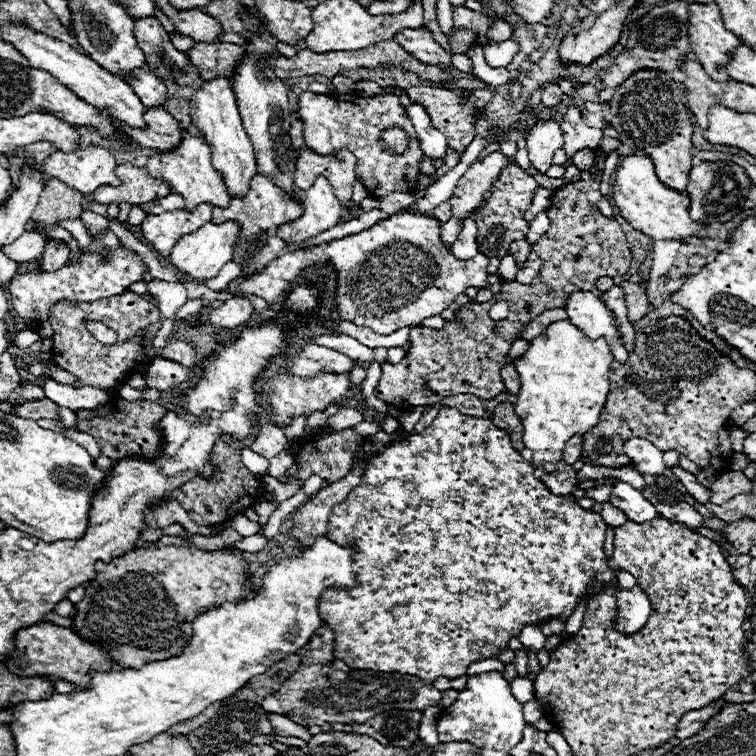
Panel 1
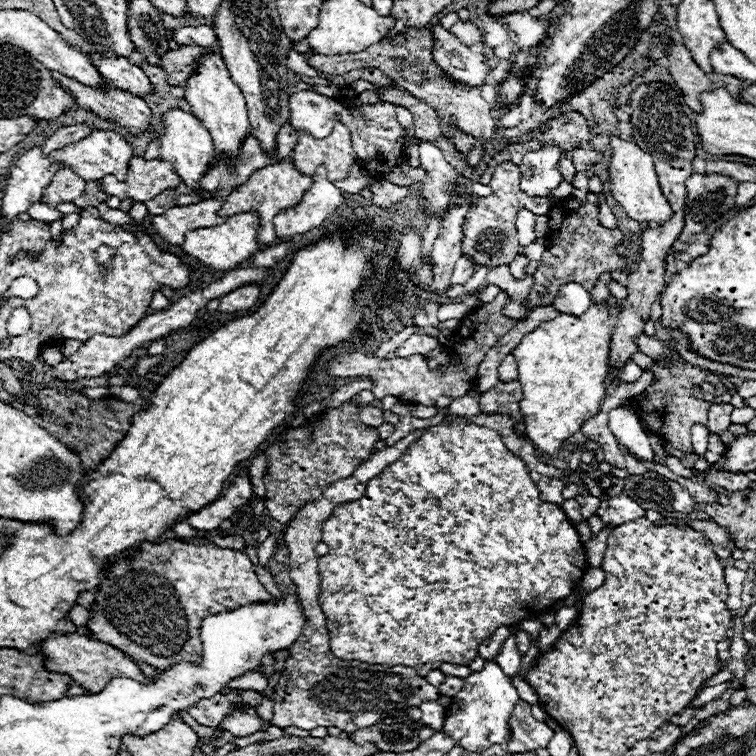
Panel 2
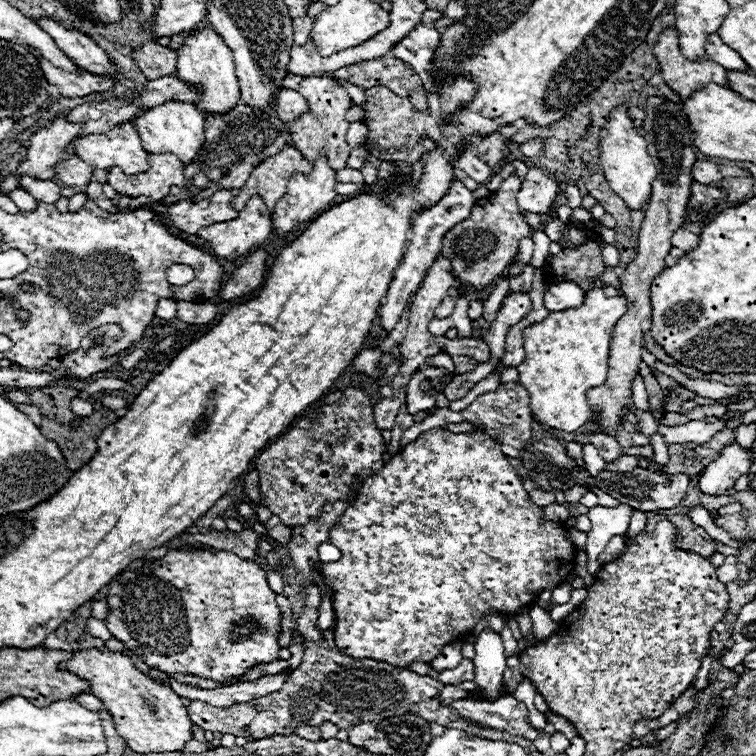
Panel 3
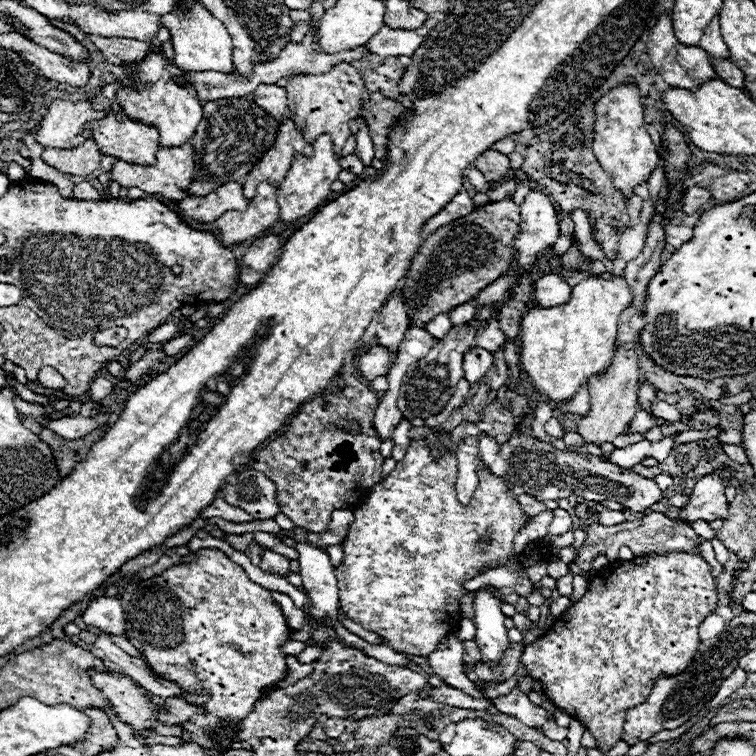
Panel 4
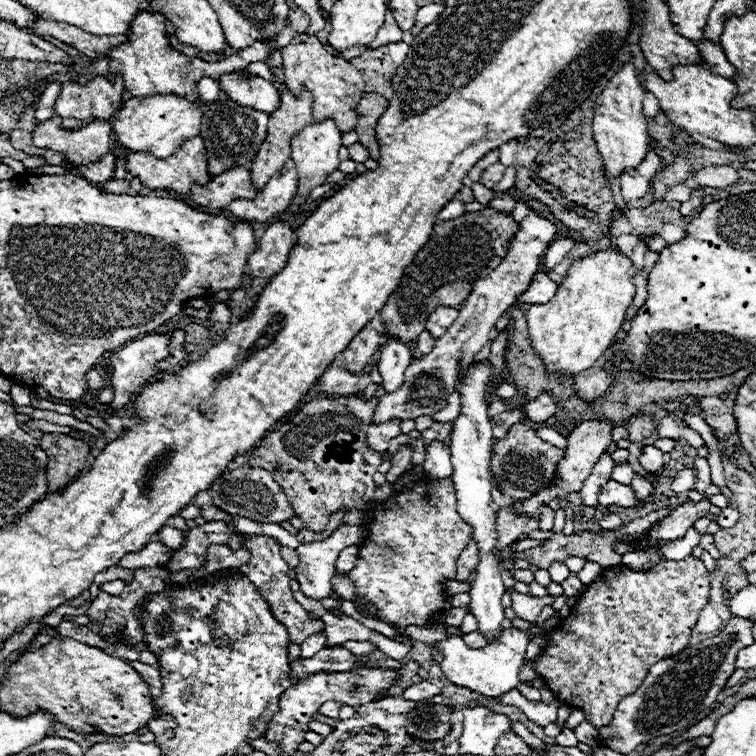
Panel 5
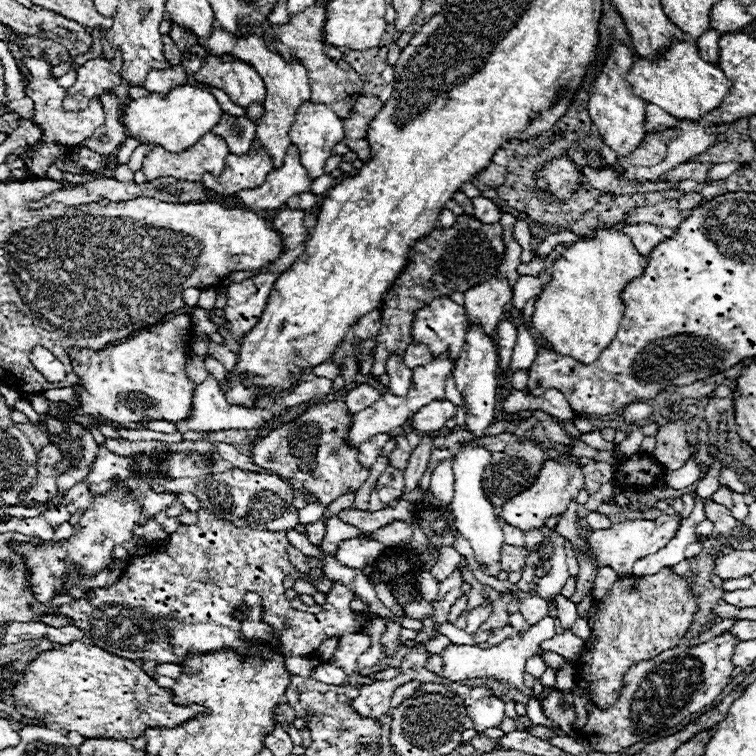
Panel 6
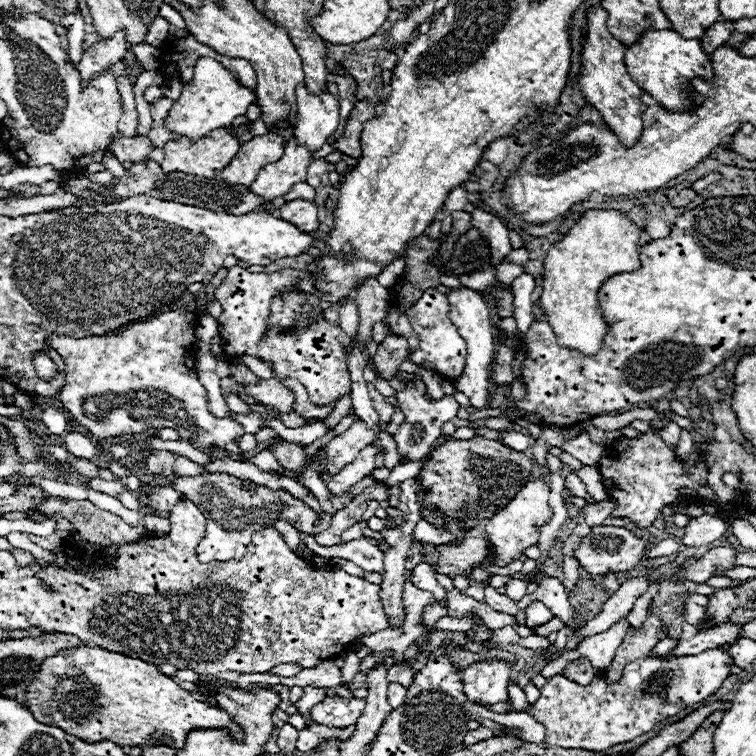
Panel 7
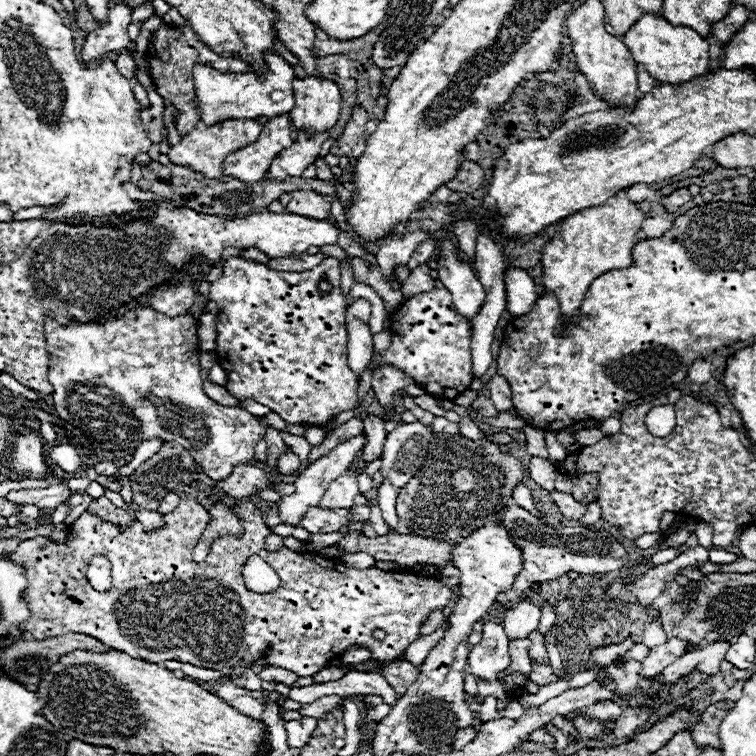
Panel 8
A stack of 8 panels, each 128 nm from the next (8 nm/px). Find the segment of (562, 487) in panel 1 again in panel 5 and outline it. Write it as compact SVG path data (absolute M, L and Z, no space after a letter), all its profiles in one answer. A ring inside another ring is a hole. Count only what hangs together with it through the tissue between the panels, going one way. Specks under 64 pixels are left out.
M504 506L496 510L496 530L498 530L498 542L494 550L504 550L510 546L514 540L518 540L520 534L528 534L532 530L538 530L540 520L526 516L526 514L516 514L512 506ZM472 540L468 546L466 546L466 550L460 554L460 558L458 558L458 580L468 580L468 576L470 576L470 572L478 566L478 562L480 562L480 552L478 552L478 544Z

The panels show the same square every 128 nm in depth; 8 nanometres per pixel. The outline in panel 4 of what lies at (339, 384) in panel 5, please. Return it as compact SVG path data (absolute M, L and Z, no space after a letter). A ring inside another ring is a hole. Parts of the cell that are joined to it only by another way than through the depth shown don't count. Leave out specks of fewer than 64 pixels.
M374 344L370 346L368 352L364 352L358 360L356 360L356 366L360 370L360 374L368 380L374 380L378 376L386 376L392 362L396 360L396 354L382 348L380 344Z

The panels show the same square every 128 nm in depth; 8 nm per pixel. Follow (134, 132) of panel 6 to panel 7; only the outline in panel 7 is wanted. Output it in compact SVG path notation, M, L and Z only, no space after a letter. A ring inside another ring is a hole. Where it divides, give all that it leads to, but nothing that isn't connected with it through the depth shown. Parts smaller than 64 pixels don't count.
M200 58L196 62L196 68L194 68L194 80L188 82L182 88L180 98L172 102L172 106L170 106L170 110L164 118L164 126L170 132L176 132L180 136L190 138L190 142L196 142L196 140L200 140L202 136L206 136L208 132L212 132L216 128L230 126L232 120L236 116L244 114L246 108L254 102L256 102L256 94L242 88L234 80L234 76L228 70L224 70L216 60Z

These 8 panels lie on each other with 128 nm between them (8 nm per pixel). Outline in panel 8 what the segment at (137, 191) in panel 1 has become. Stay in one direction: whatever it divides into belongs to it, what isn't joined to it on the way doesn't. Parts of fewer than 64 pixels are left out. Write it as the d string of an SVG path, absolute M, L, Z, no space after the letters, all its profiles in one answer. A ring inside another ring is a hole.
M226 120L218 126L202 126L202 122L198 122L198 126L186 134L178 144L170 146L168 158L172 164L178 166L186 166L190 170L196 170L200 174L204 174L206 178L220 178L222 176L222 162L228 154L232 154L234 150L240 150L248 144L252 144L258 134L260 134L262 126L256 120Z

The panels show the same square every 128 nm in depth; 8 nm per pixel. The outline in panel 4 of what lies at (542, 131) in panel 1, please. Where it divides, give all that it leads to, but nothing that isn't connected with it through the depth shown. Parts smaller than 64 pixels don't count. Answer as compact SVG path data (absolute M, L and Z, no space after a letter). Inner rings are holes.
M540 190L528 192L528 196L524 198L524 202L520 206L520 214L522 214L522 234L518 234L518 242L514 242L514 248L518 250L516 266L520 272L528 272L528 266L534 264L538 260L538 256L544 254L546 250L550 250L550 246L558 240L560 230L558 230L558 218L556 218L554 204Z

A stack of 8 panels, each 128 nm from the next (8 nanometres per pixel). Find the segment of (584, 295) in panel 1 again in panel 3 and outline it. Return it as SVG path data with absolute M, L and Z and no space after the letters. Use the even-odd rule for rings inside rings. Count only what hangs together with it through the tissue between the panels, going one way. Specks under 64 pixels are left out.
M556 282L544 292L544 306L550 312L580 308L584 304L584 290L576 282ZM636 374L634 382L632 382L632 402L634 402L634 408L648 410L648 398L646 398L646 390L644 390L644 380L642 380L640 374Z

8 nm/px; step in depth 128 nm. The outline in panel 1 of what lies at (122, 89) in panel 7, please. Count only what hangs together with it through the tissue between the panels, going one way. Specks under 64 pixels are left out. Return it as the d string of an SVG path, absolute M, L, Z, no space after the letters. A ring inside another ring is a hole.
M48 180L40 194L40 202L32 214L32 220L38 224L36 234L46 234L44 226L58 226L58 220L80 218L82 214L82 194L70 190L64 182Z

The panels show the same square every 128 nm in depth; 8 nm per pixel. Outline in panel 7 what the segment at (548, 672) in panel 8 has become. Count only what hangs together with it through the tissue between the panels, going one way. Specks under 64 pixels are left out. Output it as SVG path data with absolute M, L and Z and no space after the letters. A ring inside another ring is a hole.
M718 646L696 656L672 656L668 660L662 656L650 656L632 660L626 664L620 682L612 686L606 686L600 676L588 686L578 686L558 674L548 678L540 698L530 708L530 716L544 724L546 744L602 752L610 746L630 742L636 736L650 732L658 722L706 700L732 674L732 664L734 660L730 652Z

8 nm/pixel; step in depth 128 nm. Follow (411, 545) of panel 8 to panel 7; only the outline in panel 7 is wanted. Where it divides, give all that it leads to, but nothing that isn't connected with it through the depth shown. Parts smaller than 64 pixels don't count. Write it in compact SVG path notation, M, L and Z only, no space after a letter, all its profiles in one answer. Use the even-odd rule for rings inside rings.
M466 538L458 546L436 546L440 550L438 572L440 574L458 574L470 578L472 568L486 562L492 554L484 538ZM412 542L412 548L408 550L408 556L406 556L406 570L412 570L416 564L422 562L422 554L418 550L420 542Z

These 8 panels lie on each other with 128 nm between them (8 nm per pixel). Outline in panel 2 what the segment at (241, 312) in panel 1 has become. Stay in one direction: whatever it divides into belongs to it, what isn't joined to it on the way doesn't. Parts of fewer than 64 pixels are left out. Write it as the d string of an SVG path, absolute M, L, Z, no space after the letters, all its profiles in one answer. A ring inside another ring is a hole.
M242 286L230 294L226 294L224 298L220 298L220 312L230 314L230 312L246 312L250 310L256 300L260 296L260 288L258 286Z

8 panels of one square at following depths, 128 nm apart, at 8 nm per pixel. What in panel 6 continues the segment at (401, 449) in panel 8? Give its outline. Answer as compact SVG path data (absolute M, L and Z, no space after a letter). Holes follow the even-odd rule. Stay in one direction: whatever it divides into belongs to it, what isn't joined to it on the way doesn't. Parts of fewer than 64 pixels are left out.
M392 354L386 360L386 374L390 378L388 382L388 390L396 396L406 396L408 388L410 388L410 378L412 378L412 370L404 364L404 358L400 354ZM450 400L424 406L418 414L414 414L414 420L410 420L410 426L418 434L434 434L444 428L444 422L454 416L454 410L456 406Z

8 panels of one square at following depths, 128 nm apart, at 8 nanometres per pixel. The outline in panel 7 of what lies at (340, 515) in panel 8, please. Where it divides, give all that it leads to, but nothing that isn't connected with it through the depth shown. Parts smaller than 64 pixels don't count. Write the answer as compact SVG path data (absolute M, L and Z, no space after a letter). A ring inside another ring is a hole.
M202 474L190 478L176 478L172 480L174 490L178 490L184 498L190 498L202 514L206 514L206 538L198 546L198 560L212 562L212 560L230 560L240 558L250 542L250 536L256 530L266 526L274 526L278 520L292 522L304 534L316 534L330 528L332 518L322 514L322 522L316 526L316 512L306 506L306 502L290 496L284 490L270 490L266 486L256 484L254 490L242 486L240 478L230 474Z

